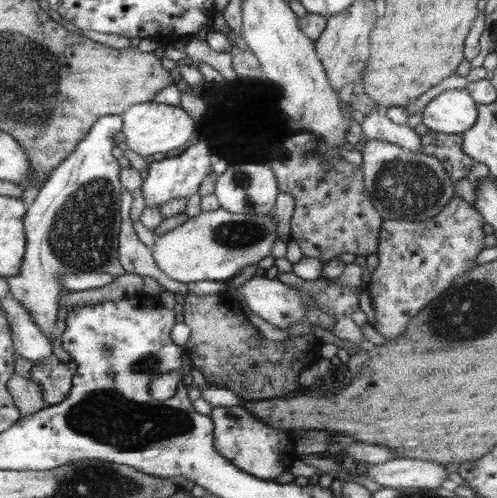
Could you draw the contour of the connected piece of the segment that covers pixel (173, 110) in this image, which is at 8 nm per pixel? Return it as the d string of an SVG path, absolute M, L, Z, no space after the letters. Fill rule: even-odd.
M155 101L136 104L121 116L124 118L122 134L126 136L126 146L144 158L156 152L166 154L170 150L186 146L186 142L192 138L192 130L196 124L190 114L181 107L158 104Z

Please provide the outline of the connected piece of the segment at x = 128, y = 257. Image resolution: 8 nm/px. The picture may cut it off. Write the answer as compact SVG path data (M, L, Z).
M123 190L122 194L122 233L119 236L119 260L122 261L126 273L137 274L140 276L151 276L155 278L161 286L170 292L178 292L186 296L189 292L186 283L178 282L168 278L156 264L152 250L144 245L133 228L130 219L130 204L132 204L132 192Z

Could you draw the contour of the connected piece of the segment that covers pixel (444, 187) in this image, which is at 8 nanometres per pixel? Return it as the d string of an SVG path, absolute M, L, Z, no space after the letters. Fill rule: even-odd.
M364 140L362 171L367 191L380 216L386 220L423 222L434 219L452 200L455 184L444 171L441 161L422 152L411 152L386 140Z

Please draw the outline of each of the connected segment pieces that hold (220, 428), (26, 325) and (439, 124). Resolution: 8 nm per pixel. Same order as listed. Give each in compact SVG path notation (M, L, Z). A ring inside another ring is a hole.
M213 406L210 416L215 421L215 447L232 464L256 478L272 481L298 459L288 431L264 423L244 407Z
M12 294L4 297L2 302L10 317L17 352L33 363L53 354L52 343L46 339L46 335L34 323L22 302Z
M466 88L446 90L428 103L421 114L422 123L430 131L460 135L478 122L478 104Z

